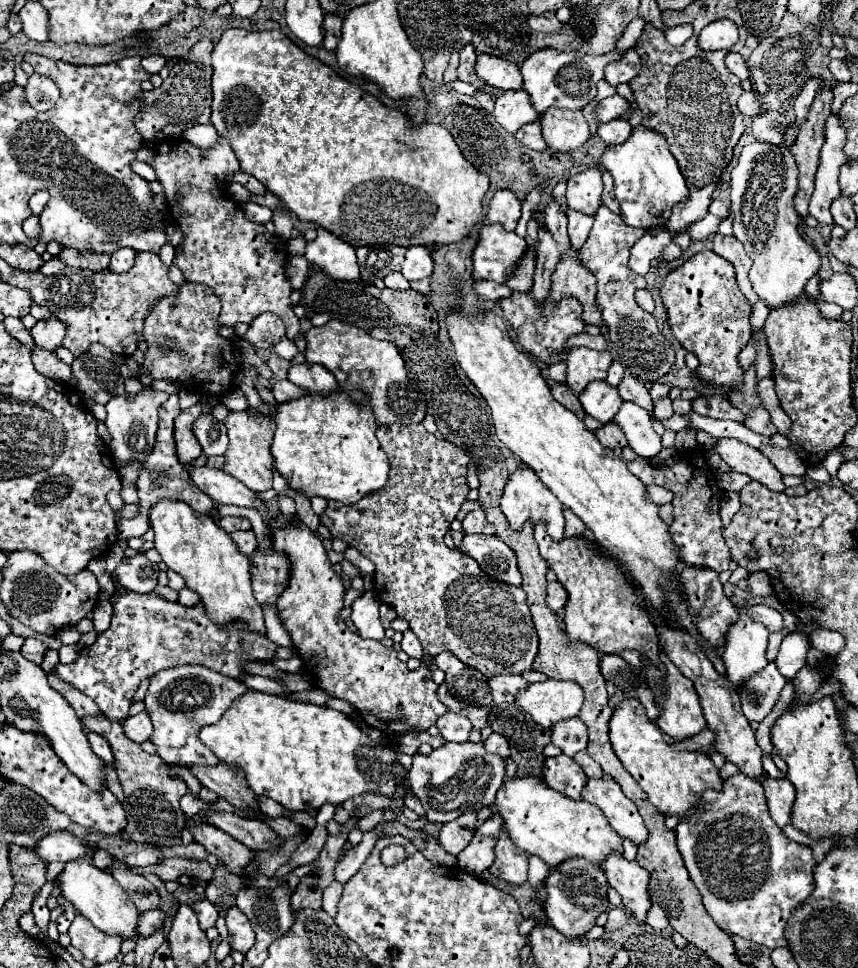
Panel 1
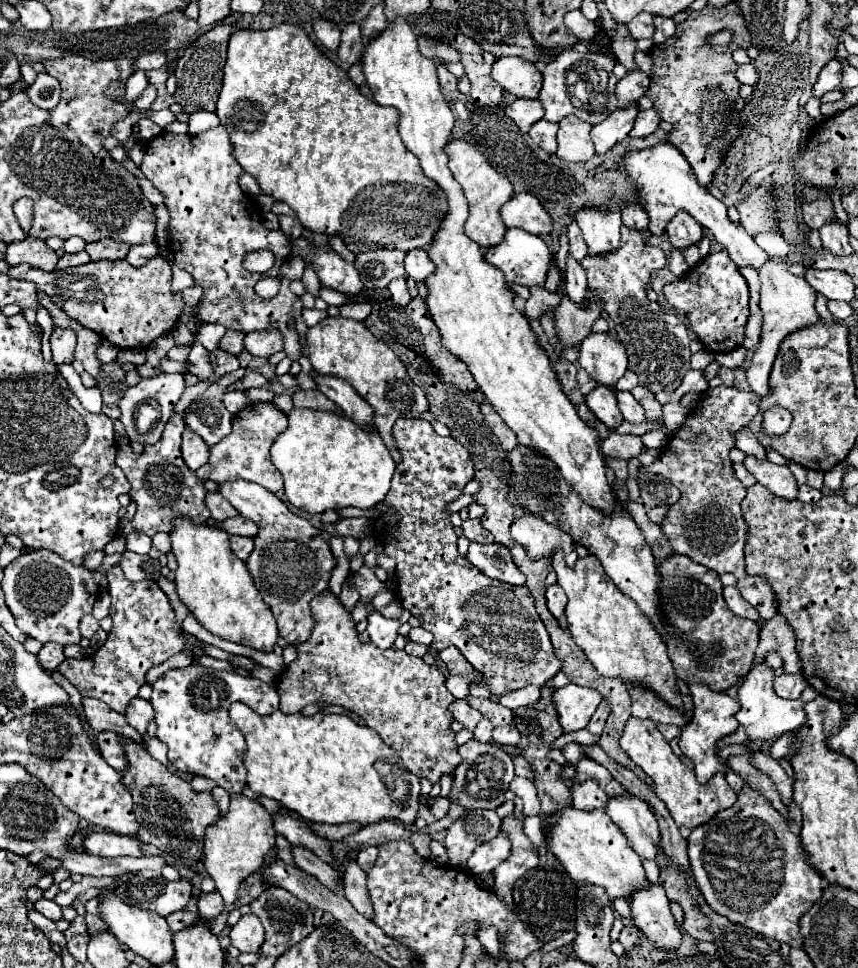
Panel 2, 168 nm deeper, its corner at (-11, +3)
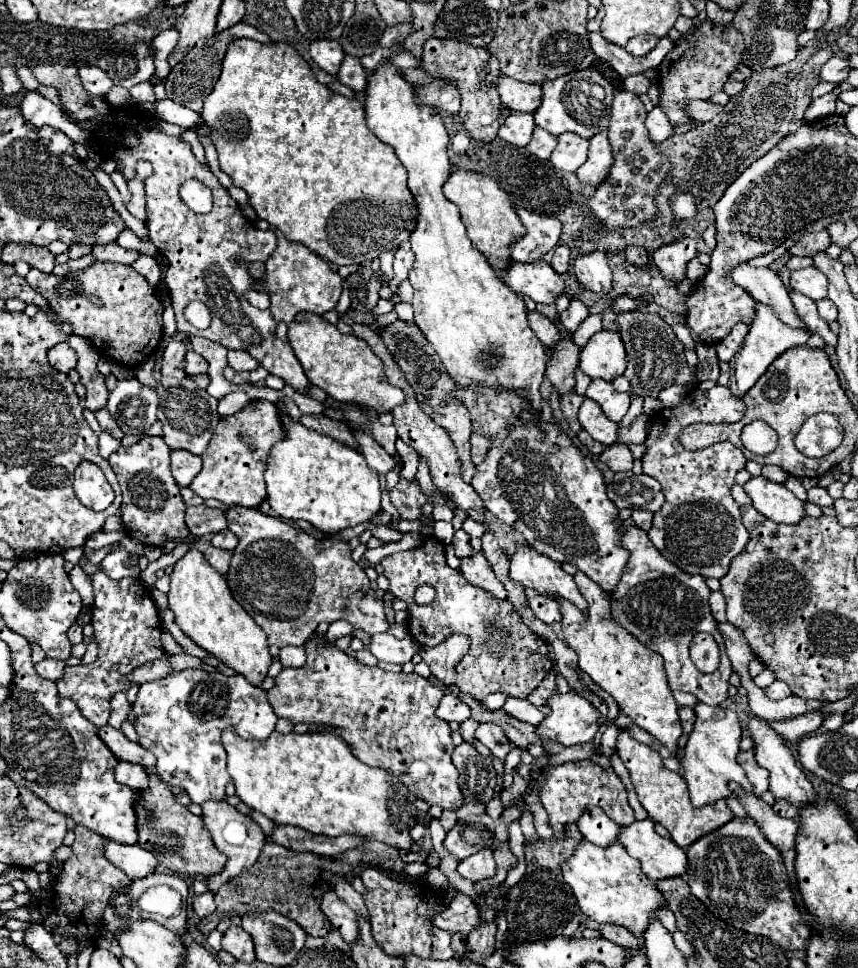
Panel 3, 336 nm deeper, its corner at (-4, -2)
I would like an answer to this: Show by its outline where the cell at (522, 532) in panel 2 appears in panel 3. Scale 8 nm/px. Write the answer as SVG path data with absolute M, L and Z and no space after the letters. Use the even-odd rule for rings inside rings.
M516 543L516 553L510 557L510 577L524 587L534 587L550 597L564 597L578 609L586 611L588 603L582 599L574 577L568 575L560 563L540 555L530 543Z

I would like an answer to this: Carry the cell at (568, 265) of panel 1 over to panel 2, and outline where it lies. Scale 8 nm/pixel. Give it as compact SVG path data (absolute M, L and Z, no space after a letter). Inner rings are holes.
M589 292L589 308L581 310L571 298L563 296L561 304L555 310L555 332L557 340L563 348L579 348L579 342L583 342L591 334L593 322L601 316L601 304L599 300Z

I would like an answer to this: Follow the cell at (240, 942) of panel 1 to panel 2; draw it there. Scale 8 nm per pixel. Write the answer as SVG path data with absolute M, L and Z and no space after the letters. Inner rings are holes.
M245 914L229 932L231 944L239 952L259 952L263 944L263 926L255 914Z

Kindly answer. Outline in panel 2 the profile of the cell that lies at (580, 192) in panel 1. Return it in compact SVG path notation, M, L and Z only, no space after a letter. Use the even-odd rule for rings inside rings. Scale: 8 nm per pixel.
M585 208L577 212L577 224L583 232L589 256L601 256L615 252L621 240L621 212L617 208L611 210L593 210Z

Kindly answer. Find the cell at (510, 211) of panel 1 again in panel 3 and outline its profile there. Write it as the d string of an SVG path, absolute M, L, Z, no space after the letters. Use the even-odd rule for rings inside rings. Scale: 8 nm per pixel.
M524 207L516 209L526 233L520 235L510 247L510 255L514 261L538 261L542 259L560 239L560 221L550 215L530 213Z

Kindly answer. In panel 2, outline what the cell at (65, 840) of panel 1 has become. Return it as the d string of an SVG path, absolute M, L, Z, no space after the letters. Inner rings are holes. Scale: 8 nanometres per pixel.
M93 832L83 842L85 852L95 856L143 856L143 848L139 838L135 836L123 836L113 832Z

